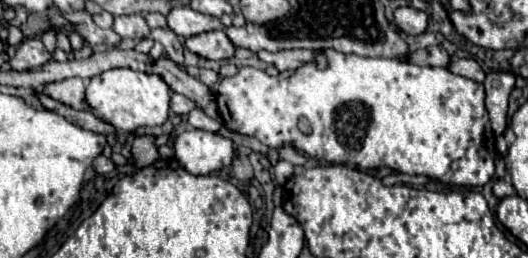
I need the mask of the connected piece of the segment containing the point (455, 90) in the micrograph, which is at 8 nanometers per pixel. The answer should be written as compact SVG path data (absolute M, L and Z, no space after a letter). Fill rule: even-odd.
M333 49L323 51L329 57L329 65L327 69L317 69L313 63L303 65L301 69L293 71L287 77L269 77L265 71L261 69L253 69L253 67L241 67L233 77L223 77L219 81L217 87L217 105L219 105L219 113L223 117L223 123L227 129L249 135L259 139L263 145L267 147L281 147L283 143L291 141L295 145L297 151L303 151L309 157L315 159L323 159L329 163L341 163L341 165L349 165L349 167L357 167L357 169L375 169L375 167L389 167L407 175L425 175L431 181L437 183L451 183L451 185L465 185L465 187L481 187L485 185L493 173L495 173L495 154L496 154L496 141L491 125L489 125L489 117L485 111L485 91L483 91L483 83L477 83L473 79L449 73L449 69L445 67L419 67L407 61L399 61L399 59L381 59L381 57L359 57L359 55L345 55L345 53L333 53ZM299 117L307 117L311 123L311 135L303 135L297 129L297 119Z

